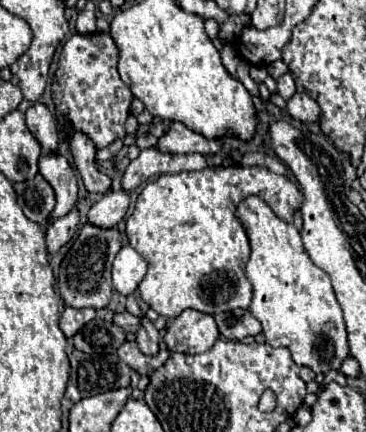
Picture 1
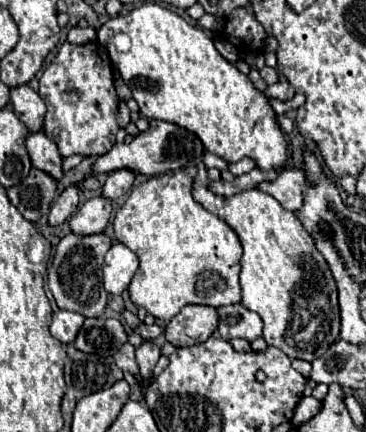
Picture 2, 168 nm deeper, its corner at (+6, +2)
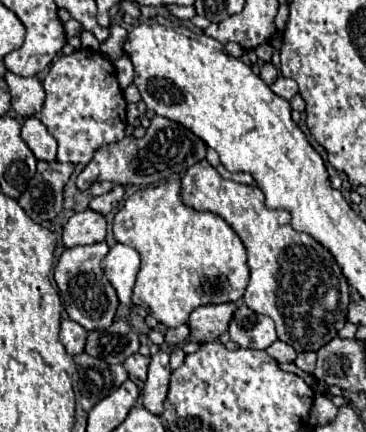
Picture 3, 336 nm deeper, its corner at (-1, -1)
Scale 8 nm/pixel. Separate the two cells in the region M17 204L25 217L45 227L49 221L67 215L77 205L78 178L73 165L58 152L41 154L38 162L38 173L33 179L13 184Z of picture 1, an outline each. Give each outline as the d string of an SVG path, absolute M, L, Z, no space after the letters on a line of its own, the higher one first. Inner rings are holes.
M58 152L41 154L38 162L38 173L51 184L56 195L56 205L50 221L67 215L77 205L78 178L73 165Z
M40 173L33 179L13 184L17 204L25 217L30 221L45 227L56 205L56 195L53 187Z

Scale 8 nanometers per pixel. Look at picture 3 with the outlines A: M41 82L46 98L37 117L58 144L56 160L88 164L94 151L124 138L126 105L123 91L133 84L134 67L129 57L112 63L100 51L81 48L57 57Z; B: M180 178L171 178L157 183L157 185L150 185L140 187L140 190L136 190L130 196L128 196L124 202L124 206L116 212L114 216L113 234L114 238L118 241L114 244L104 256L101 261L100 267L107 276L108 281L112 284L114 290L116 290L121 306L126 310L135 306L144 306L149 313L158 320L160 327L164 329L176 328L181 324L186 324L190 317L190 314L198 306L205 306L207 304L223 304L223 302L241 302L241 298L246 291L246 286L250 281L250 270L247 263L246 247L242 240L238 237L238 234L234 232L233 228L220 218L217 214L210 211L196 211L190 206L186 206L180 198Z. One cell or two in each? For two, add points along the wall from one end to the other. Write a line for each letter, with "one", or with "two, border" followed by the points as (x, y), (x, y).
A: two, border (113, 63), (115, 78), (123, 90)
B: two, border (118, 243), (130, 245), (139, 256), (139, 270), (130, 298), (133, 304)

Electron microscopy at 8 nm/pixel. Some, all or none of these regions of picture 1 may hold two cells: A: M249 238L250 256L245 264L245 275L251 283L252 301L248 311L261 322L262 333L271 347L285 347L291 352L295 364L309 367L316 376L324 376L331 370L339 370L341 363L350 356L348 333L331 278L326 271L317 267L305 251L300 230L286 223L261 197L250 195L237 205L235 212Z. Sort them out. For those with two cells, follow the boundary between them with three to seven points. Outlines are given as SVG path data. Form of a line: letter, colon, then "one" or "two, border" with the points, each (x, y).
A: one

